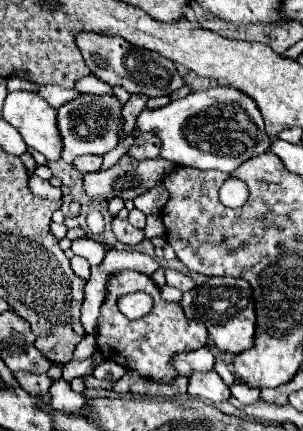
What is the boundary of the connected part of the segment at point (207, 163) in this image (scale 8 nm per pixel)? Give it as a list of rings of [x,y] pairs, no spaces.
[[[211,86],[207,90],[191,92],[159,110],[143,110],[137,118],[141,132],[153,132],[161,138],[161,156],[181,166],[199,170],[221,170],[231,174],[245,160],[269,150],[271,140],[265,134],[263,118],[249,96],[229,86]]]

